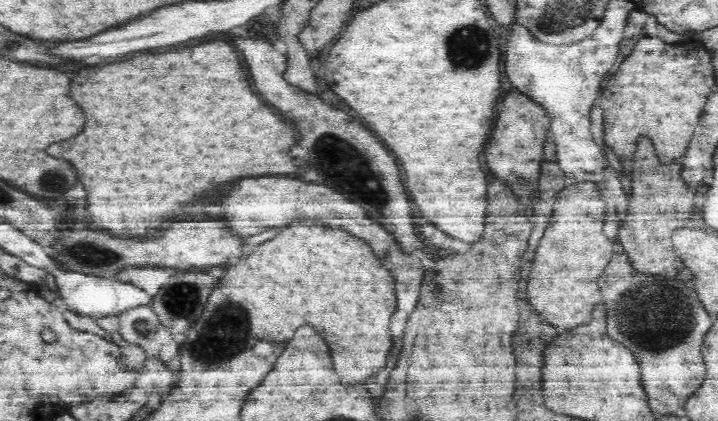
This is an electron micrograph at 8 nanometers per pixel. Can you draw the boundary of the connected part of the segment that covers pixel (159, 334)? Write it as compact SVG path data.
M144 305L132 308L117 316L119 333L126 342L144 351L147 358L156 359L162 366L166 366L178 356L178 348L173 334L159 319L151 306Z

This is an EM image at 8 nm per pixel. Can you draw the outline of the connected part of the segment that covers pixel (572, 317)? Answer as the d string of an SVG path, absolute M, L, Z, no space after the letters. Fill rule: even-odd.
M577 180L557 192L555 200L530 270L528 292L531 305L549 324L567 330L590 320L592 306L600 298L600 290L592 282L602 276L612 256L612 240L602 230L606 219L605 199L594 181Z

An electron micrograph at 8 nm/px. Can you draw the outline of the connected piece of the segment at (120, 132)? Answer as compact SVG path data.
M216 38L216 40L204 42L204 44L196 44L196 46L190 46L190 48L182 48L182 50L166 50L166 52L154 52L154 54L140 54L140 56L134 56L134 58L130 58L126 62L116 62L116 64L106 64L106 66L88 66L88 68L80 70L72 78L72 82L70 82L70 96L74 96L74 100L88 114L86 128L80 134L68 138L68 140L60 140L56 144L50 144L46 152L50 156L62 156L62 158L70 160L78 168L78 176L80 176L82 184L88 190L88 204L90 204L92 220L98 226L104 226L104 228L130 228L130 226L134 226L132 222L136 222L136 220L140 222L140 218L144 220L144 214L138 212L140 206L150 206L150 210L156 210L156 204L160 204L160 206L162 204L168 206L170 202L174 204L180 198L196 196L196 194L204 192L206 188L212 188L214 184L222 184L222 182L228 182L228 180L238 178L238 176L256 176L256 174L264 174L264 172L270 172L270 174L290 174L290 172L296 172L296 168L292 166L292 158L290 156L282 156L282 154L286 154L296 144L294 130L290 130L288 124L270 106L266 106L258 98L258 94L252 92L250 72L242 64L240 54L226 40Z

